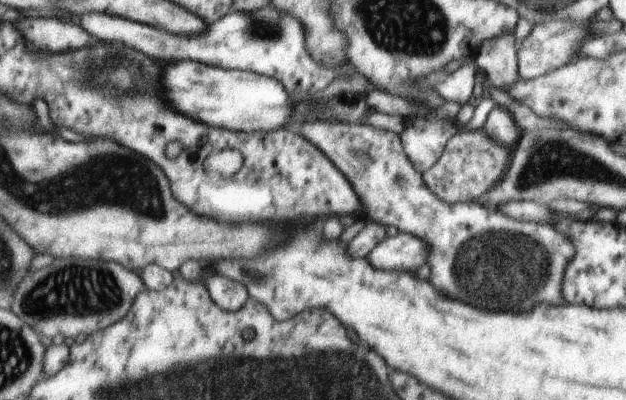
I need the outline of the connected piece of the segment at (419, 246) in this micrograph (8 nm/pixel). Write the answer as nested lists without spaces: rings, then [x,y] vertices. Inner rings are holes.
[[[398,234],[374,246],[374,250],[368,254],[368,260],[374,264],[374,268],[392,272],[416,272],[418,266],[428,260],[428,246],[422,238]]]

